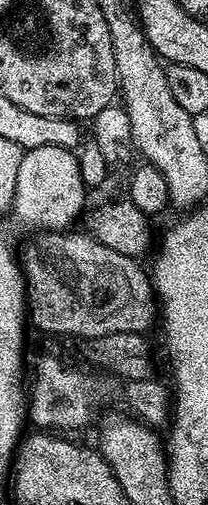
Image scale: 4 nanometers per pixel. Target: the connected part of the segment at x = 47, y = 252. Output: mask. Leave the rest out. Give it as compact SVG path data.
M45 229L34 239L29 239L19 251L19 262L21 264L21 274L25 276L25 293L27 296L27 315L41 331L46 331L49 335L74 335L77 341L90 339L91 337L103 337L107 333L131 333L132 331L148 332L148 327L152 323L156 324L159 319L159 300L155 294L153 281L148 270L145 271L140 266L138 260L127 257L123 253L115 253L115 249L107 249L99 241L95 241L84 230L81 229Z

